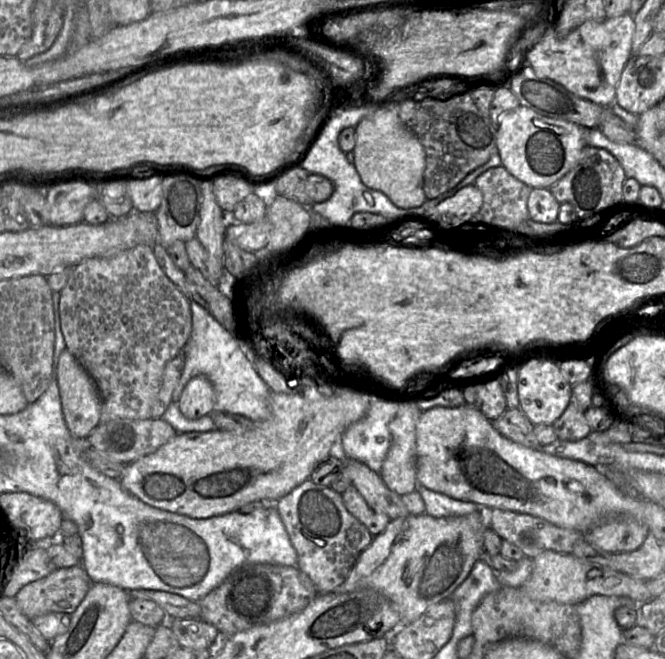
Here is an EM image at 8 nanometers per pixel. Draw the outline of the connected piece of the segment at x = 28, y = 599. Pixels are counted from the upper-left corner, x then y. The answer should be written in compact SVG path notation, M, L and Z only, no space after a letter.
M79 564L53 570L49 575L24 586L17 593L15 599L23 614L31 620L51 612L72 614L83 601L93 584L94 582L84 567Z

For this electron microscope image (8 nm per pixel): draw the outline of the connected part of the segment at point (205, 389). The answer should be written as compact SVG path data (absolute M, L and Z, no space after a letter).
M204 375L191 378L178 400L181 413L189 419L198 419L210 414L214 405L215 391L210 380Z

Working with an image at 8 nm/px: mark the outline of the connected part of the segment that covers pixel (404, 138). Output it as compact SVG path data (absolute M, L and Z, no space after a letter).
M377 109L355 127L354 167L368 188L384 193L401 209L416 208L427 200L423 191L424 148L394 110Z

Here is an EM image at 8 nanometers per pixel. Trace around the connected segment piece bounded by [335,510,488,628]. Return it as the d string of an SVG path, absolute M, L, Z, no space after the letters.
M482 510L454 517L436 518L423 513L420 515L408 515L406 517L390 520L384 531L374 536L372 542L360 553L346 580L335 591L345 593L357 589L369 588L379 592L398 610L400 616L399 628L405 627L416 620L428 607L450 597L455 589L467 578L475 562L484 555L483 536L487 527L486 513Z

